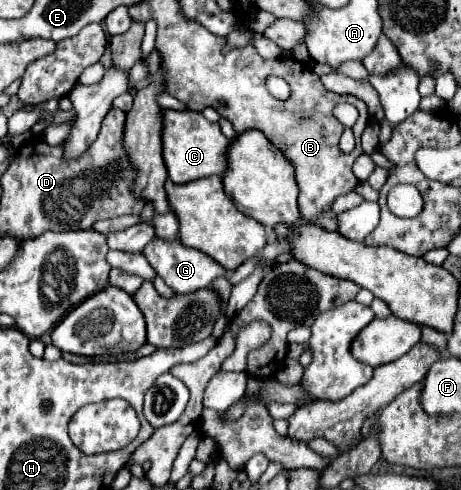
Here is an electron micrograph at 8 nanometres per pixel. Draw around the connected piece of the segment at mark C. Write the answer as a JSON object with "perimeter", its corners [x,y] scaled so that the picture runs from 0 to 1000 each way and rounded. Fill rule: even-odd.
{"perimeter":[[[351,222],[351,320],[364,345],[364,365],[377,373],[408,373],[451,357],[482,357],[490,345],[486,308],[495,284],[482,276],[473,251],[443,243],[434,227]]]}

